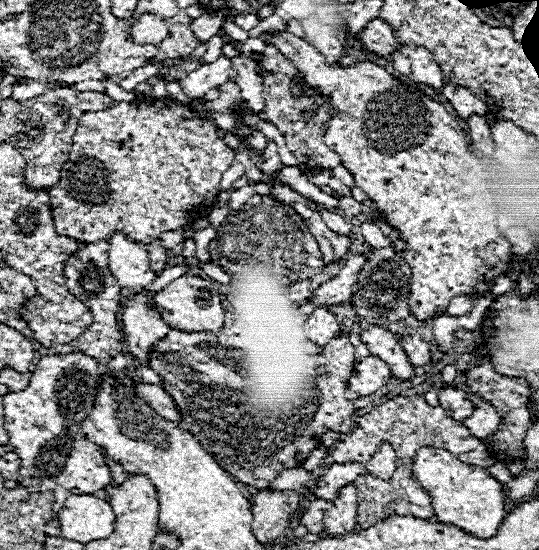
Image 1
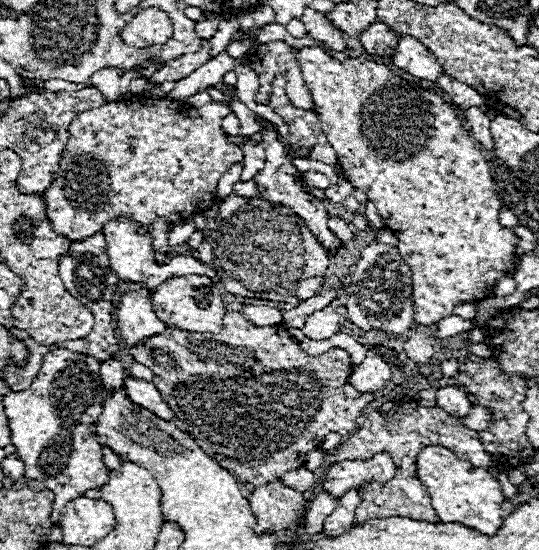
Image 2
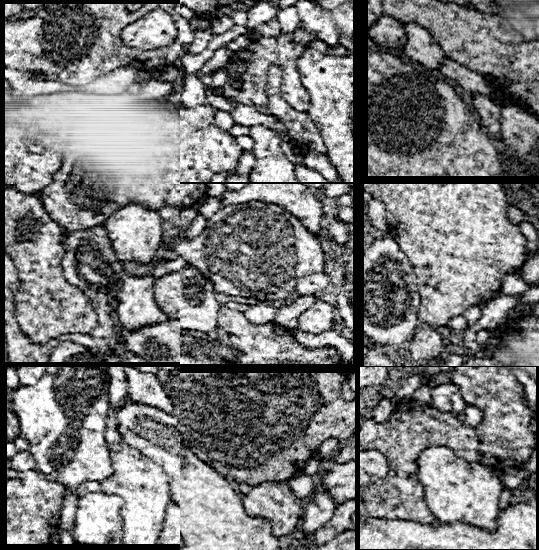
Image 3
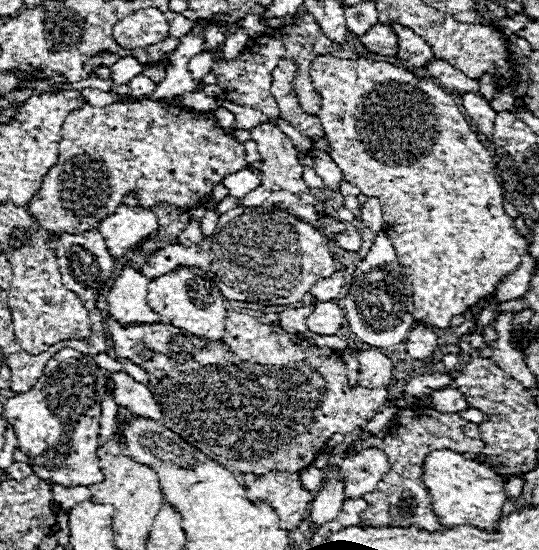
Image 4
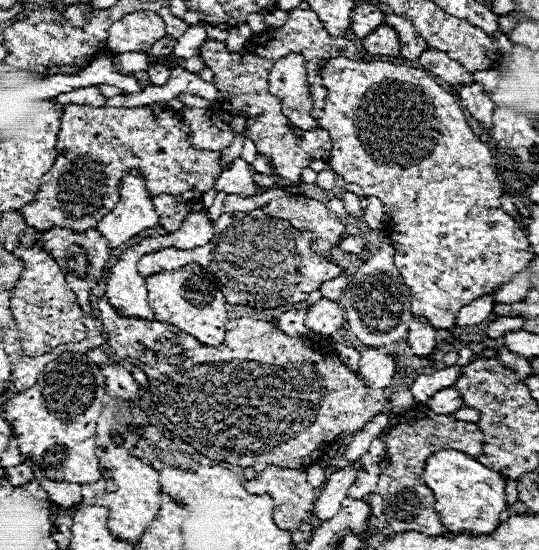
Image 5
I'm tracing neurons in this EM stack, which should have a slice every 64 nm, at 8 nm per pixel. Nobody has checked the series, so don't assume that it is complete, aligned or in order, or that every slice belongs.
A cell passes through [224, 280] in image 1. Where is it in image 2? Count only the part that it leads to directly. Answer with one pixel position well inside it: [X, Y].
[131, 252]

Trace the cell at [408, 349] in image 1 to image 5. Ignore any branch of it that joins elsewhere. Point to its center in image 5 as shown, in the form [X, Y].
[422, 336]

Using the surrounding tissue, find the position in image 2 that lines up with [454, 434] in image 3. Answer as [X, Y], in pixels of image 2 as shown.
[458, 436]

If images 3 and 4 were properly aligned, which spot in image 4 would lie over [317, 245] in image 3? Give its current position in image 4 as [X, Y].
[324, 248]

